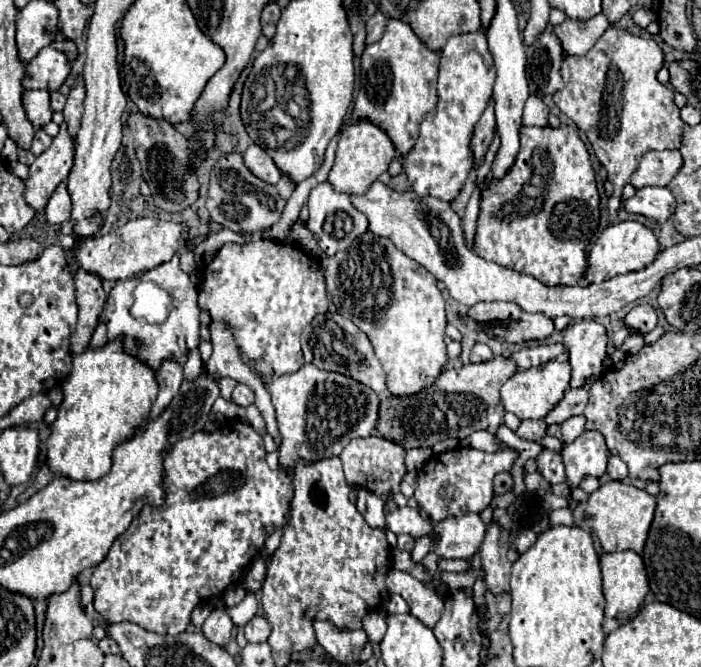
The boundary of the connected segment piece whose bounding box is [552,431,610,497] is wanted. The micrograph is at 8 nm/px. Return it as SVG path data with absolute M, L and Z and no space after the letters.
M586 431L574 443L564 445L562 457L568 479L562 485L552 485L552 493L560 497L564 497L568 489L578 487L588 475L602 477L606 473L610 451L606 449L604 437L598 431Z

